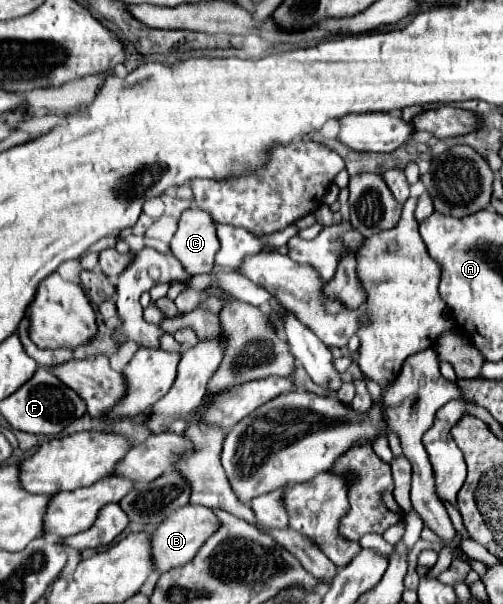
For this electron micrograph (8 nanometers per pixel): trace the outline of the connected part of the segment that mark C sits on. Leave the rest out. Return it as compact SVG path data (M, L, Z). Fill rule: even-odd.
M192 205L178 221L178 231L170 241L170 253L182 263L190 275L208 273L214 267L214 255L218 251L218 237L212 217Z

